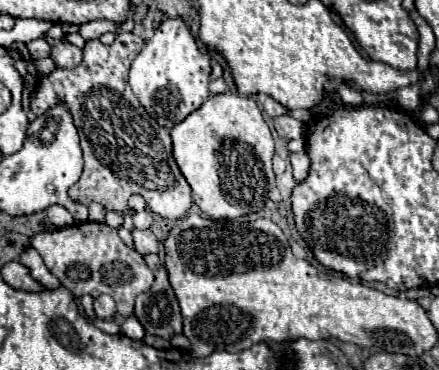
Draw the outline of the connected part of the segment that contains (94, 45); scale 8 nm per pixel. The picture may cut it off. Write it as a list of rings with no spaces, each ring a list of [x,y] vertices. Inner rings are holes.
[[[120,31],[112,45],[104,45],[98,39],[86,41],[82,53],[84,59],[74,69],[54,69],[50,75],[38,79],[38,89],[30,97],[30,109],[34,115],[44,115],[48,109],[52,109],[58,103],[64,103],[66,109],[72,115],[72,123],[78,129],[80,145],[84,153],[84,171],[74,187],[70,187],[68,195],[72,201],[88,205],[92,201],[100,203],[106,211],[116,211],[124,215],[128,211],[128,199],[132,195],[142,195],[148,203],[148,207],[166,219],[180,219],[188,213],[192,207],[192,195],[190,185],[182,177],[174,157],[172,157],[172,141],[168,129],[158,125],[146,109],[140,105],[138,97],[132,93],[128,85],[128,69],[134,57],[142,51],[144,39],[134,33]]]

